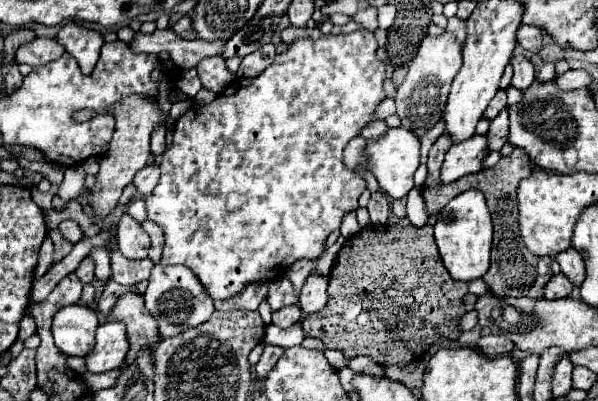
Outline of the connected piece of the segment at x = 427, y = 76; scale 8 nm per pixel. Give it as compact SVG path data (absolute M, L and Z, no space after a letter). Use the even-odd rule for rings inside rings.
M451 34L425 36L395 96L397 116L401 118L401 126L411 130L419 138L425 132L429 132L443 116L451 82L459 70L461 70L461 44Z

